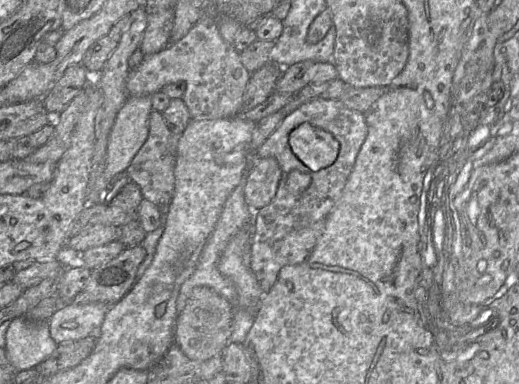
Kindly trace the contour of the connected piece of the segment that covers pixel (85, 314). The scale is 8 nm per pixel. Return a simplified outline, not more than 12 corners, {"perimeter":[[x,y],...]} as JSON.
{"perimeter":[[67,303],[49,319],[58,345],[90,336],[109,307]]}

